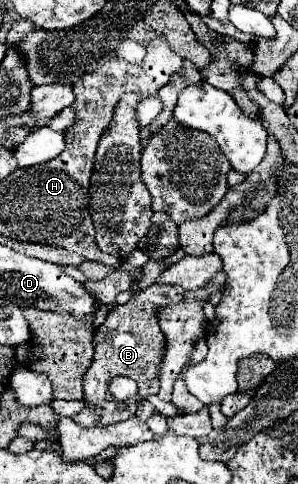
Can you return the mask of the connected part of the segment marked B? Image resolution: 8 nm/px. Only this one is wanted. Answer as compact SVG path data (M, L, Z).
M154 284L108 314L106 322L94 332L94 358L90 370L84 374L84 409L72 416L74 422L84 427L108 426L135 416L138 398L128 398L120 402L112 398L108 390L108 384L116 376L132 378L144 398L148 398L150 394L158 394L160 362L164 356L164 332L158 326L156 310L160 310L160 306L178 303L182 298L180 292L180 286Z

